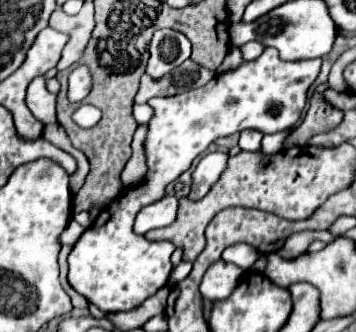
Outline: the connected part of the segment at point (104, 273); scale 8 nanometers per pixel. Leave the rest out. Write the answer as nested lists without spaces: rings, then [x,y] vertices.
[[[266,47],[264,53],[254,59],[246,61],[240,67],[218,73],[214,79],[210,79],[206,85],[198,89],[190,89],[184,93],[178,93],[174,97],[154,97],[148,101],[148,105],[154,109],[152,119],[148,121],[148,133],[146,133],[146,165],[148,171],[144,175],[144,181],[140,185],[124,187],[122,193],[104,207],[104,211],[98,213],[94,223],[84,231],[84,235],[76,241],[74,249],[68,255],[68,283],[74,291],[84,295],[90,303],[94,303],[104,313],[116,313],[116,311],[130,311],[138,307],[144,299],[154,295],[158,289],[162,289],[168,281],[168,275],[172,271],[170,255],[176,249],[170,241],[148,241],[145,236],[136,235],[132,231],[132,223],[136,213],[166,195],[166,185],[176,181],[190,165],[192,161],[208,149],[208,145],[220,137],[230,137],[234,133],[240,133],[244,129],[256,129],[260,133],[278,133],[284,129],[294,127],[300,117],[302,109],[308,101],[308,89],[314,83],[314,79],[320,73],[320,59],[306,59],[306,61],[282,61],[278,57],[278,51],[272,47]]]

